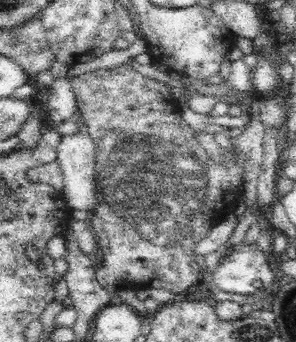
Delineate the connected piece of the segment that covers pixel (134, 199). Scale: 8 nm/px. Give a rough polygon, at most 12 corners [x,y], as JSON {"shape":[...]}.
{"shape":[[129,66],[71,79],[95,141],[103,287],[187,294],[233,212],[170,88]]}

